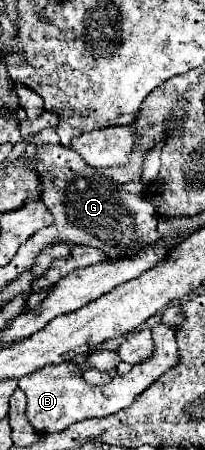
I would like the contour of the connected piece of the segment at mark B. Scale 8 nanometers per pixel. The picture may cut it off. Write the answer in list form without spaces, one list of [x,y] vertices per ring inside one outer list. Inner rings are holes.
[[[157,323],[153,327],[153,341],[155,341],[155,355],[139,365],[135,365],[125,375],[115,375],[105,387],[93,387],[85,383],[81,375],[75,375],[75,363],[61,363],[61,365],[49,365],[43,367],[31,375],[25,375],[19,379],[19,387],[27,395],[27,417],[31,425],[41,433],[59,433],[65,431],[71,423],[93,419],[93,417],[107,417],[111,413],[117,413],[133,403],[139,393],[143,393],[153,382],[155,382],[165,371],[175,367],[179,363],[179,347],[175,341],[175,331],[165,327],[163,323]]]

